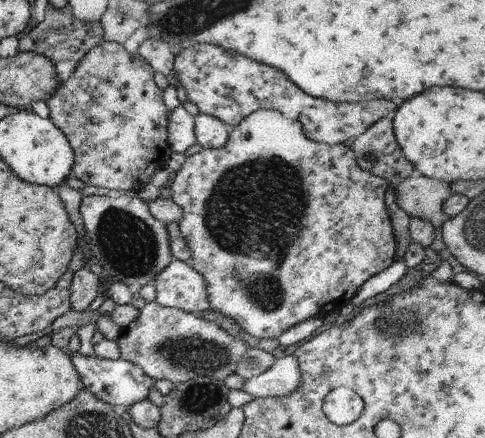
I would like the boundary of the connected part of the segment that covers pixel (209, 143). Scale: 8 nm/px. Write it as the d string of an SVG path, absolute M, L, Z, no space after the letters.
M199 112L191 128L195 134L195 148L203 148L203 150L215 148L217 150L217 148L223 148L223 144L227 144L229 128L221 120L209 114Z

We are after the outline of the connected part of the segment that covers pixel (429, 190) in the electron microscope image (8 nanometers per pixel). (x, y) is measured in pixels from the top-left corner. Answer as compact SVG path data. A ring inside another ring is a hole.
M417 172L393 186L395 202L407 212L407 216L423 218L433 226L441 226L449 220L441 210L449 194L451 190L445 182L431 180Z

